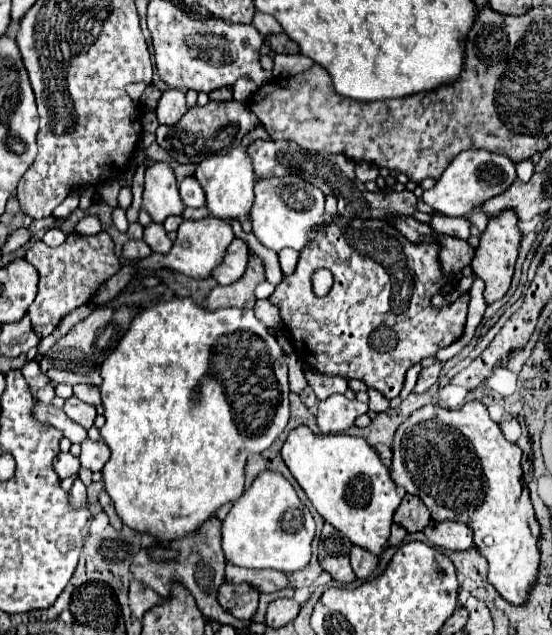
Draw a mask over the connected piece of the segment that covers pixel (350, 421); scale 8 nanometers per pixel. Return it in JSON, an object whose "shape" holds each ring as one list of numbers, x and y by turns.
{"shape":[[332,395,318,403,316,421,324,435,344,433,354,427,356,417,368,413,368,405,358,399,348,399,346,395]]}

